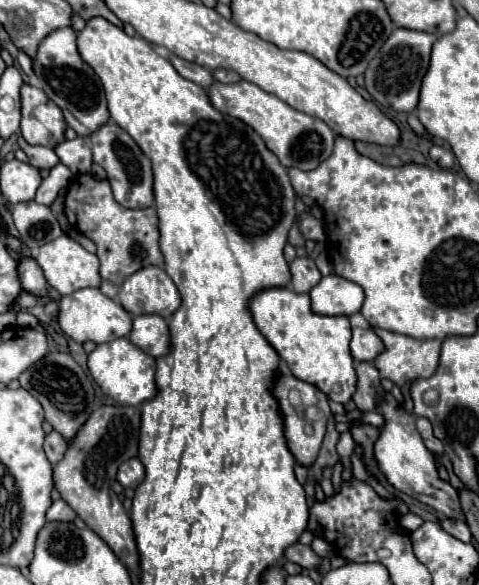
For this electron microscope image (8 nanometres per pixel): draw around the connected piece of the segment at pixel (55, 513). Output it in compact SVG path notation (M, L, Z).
M58 499L58 501L54 501L54 503L50 505L50 509L48 509L48 513L46 513L46 519L48 519L48 521L66 521L66 523L70 523L70 521L76 519L76 513L68 507L66 501Z

